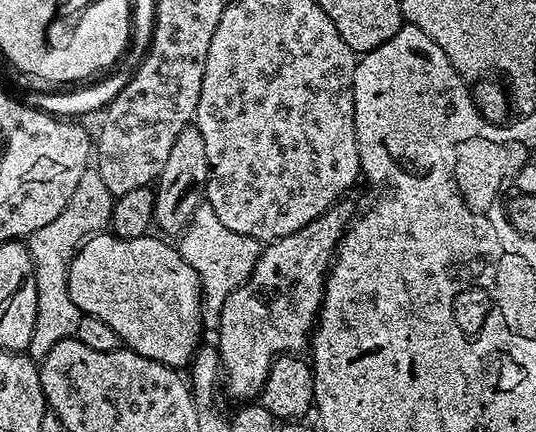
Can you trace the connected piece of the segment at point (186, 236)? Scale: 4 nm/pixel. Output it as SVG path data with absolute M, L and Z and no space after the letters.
M202 202L191 216L190 222L184 228L178 240L180 253L200 278L201 293L201 323L205 329L220 327L220 312L226 298L233 290L246 280L253 272L260 254L261 245L248 235L237 234L227 229L214 210L206 202Z

